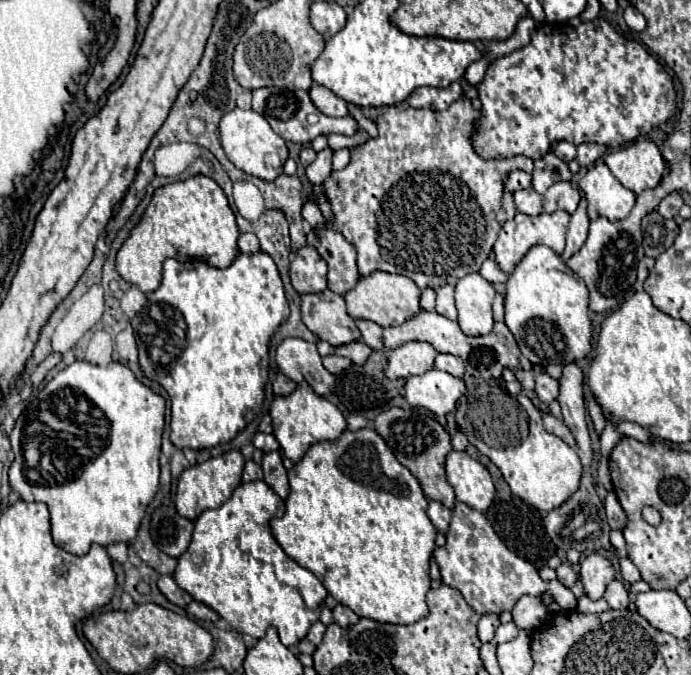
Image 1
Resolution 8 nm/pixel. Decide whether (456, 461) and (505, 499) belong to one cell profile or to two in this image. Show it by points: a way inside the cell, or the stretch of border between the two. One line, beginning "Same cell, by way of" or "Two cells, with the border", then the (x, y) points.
Two cells, with the border (466, 451), (469, 456), (479, 460), (487, 468), (496, 488), (496, 497), (494, 497), (492, 506), (489, 506), (485, 513)

